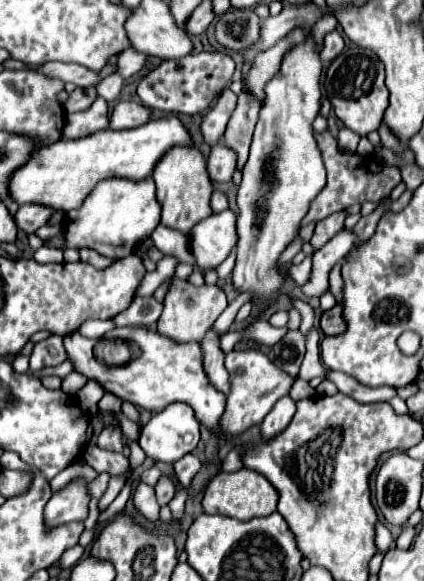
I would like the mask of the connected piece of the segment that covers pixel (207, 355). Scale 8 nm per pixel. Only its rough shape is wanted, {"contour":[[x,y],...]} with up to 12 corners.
{"contour":[[213,331],[203,339],[203,369],[217,391],[229,395],[225,353]]}

